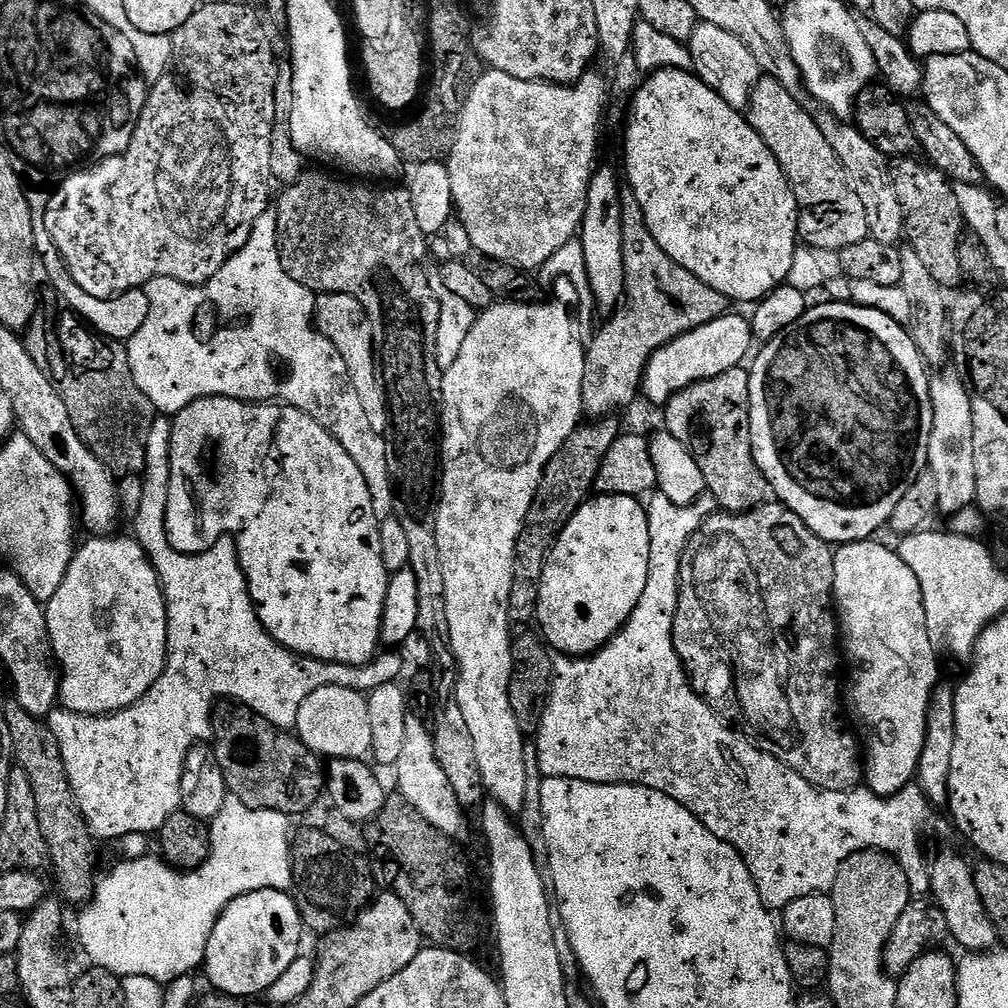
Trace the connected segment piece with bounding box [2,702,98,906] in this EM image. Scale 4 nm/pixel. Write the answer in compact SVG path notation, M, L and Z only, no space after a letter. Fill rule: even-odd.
M10 702L2 708L2 715L10 730L15 763L30 778L30 786L38 802L42 838L46 838L50 868L52 866L56 871L56 880L60 883L59 895L72 904L87 905L98 883L98 876L95 876L98 841L88 828L72 792L58 738L54 738L43 719L31 716L17 702Z

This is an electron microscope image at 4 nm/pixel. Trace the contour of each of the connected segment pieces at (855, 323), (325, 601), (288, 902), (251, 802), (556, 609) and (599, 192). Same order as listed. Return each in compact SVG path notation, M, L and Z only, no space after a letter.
M823 302L817 308L809 307L790 327L780 335L767 341L760 353L755 353L750 364L750 434L754 458L768 480L768 487L775 499L789 508L813 534L822 538L830 546L856 544L860 540L875 537L880 527L887 525L894 514L894 506L902 502L906 490L914 486L918 477L925 475L930 450L930 434L934 426L932 399L930 398L929 369L919 348L913 340L911 331L888 317L882 310L864 308L862 305L849 303Z
M211 396L196 400L190 406L183 408L181 412L175 413L170 442L170 490L166 514L168 541L180 552L191 553L192 543L203 542L204 528L212 535L212 538L234 536L236 550L240 554L240 565L244 571L244 577L248 579L248 589L252 595L252 601L256 604L256 613L262 626L283 648L290 649L297 656L320 660L323 664L345 664L355 668L373 663L377 655L376 647L380 648L382 644L380 624L383 621L390 577L386 564L383 562L380 527L381 520L376 517L374 502L370 498L370 486L366 486L366 478L362 478L362 470L354 466L354 458L350 458L350 454L342 450L340 443L302 410L290 408L279 402L250 404L247 400Z
M263 888L245 896L239 896L218 918L214 930L210 934L210 942L206 946L206 954L202 965L208 971L208 980L217 993L237 998L253 998L267 993L269 988L290 970L290 962L294 962L302 954L300 939L306 936L304 922L300 916L295 899L288 892L279 892L273 888Z
M236 706L233 709L221 724L219 721L214 732L214 745L216 744L214 763L222 770L229 793L254 810L274 810L290 818L297 818L296 816L302 815L303 812L310 811L319 802L320 796L322 800L326 792L326 768L321 757L311 752L300 741L299 736L291 731L276 728L257 712L243 706Z
M600 494L586 501L556 539L544 568L540 600L535 604L534 616L540 619L539 631L547 647L557 648L560 651L557 653L568 658L587 658L599 652L632 617L648 588L649 570L650 522L645 505L634 496L611 494Z
M597 167L592 173L586 198L584 225L579 230L578 239L582 244L589 274L590 290L597 305L619 305L624 299L624 259L622 258L622 218L624 207L620 201L622 180L616 177L612 168Z

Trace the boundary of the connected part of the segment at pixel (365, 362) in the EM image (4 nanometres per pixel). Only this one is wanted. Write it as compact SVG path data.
M341 292L323 293L316 302L314 327L330 341L334 350L338 350L338 354L342 354L348 367L350 382L362 402L362 410L366 410L366 418L370 418L370 426L374 426L374 430L378 430L381 434L387 433L390 428L390 413L388 399L376 367L372 323L358 298L350 298L350 294Z

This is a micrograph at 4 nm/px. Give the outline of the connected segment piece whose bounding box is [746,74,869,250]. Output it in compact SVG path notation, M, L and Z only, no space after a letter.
M761 75L754 86L752 100L746 115L754 130L770 146L778 166L786 174L800 207L800 235L810 249L842 249L854 242L869 239L866 210L858 202L858 194L848 184L840 159L830 150L826 134L818 130L818 122L811 111L800 105L801 101L782 86L773 76Z

